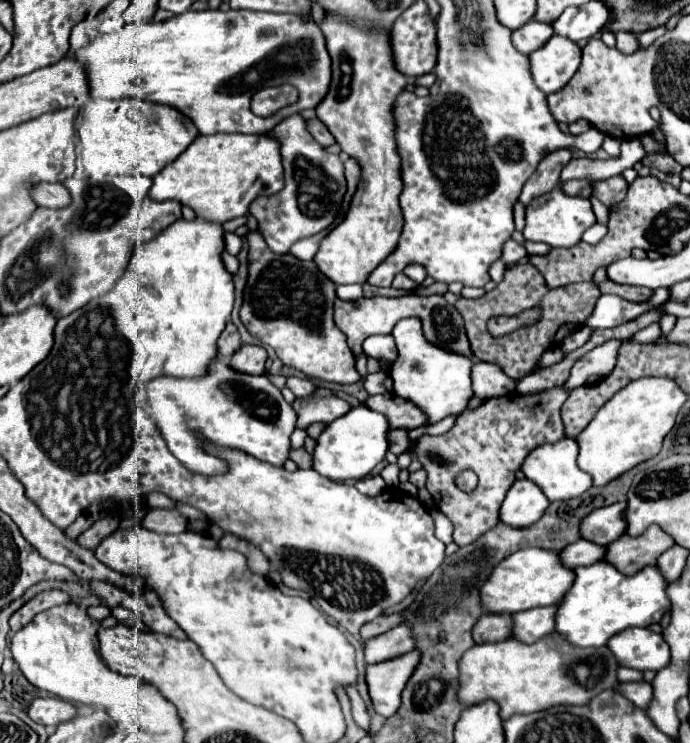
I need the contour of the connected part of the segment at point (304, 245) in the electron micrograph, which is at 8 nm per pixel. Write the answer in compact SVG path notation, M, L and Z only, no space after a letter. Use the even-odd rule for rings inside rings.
M310 239L298 241L298 243L290 249L290 253L292 253L294 257L298 257L298 259L312 259L312 257L316 255L316 251L318 251L318 243L310 243Z

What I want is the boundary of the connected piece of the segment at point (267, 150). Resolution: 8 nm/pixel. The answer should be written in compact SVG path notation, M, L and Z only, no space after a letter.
M198 135L168 167L152 177L150 197L156 201L174 199L194 209L198 217L224 223L248 213L252 199L262 191L272 195L284 187L280 147L266 135Z

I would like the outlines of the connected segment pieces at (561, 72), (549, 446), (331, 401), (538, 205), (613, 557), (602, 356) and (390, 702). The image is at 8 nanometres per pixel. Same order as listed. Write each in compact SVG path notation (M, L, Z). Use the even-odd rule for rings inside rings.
M550 37L540 49L528 55L530 73L540 91L546 95L560 91L580 65L580 47L566 37Z
M564 439L558 443L544 443L538 445L522 463L522 471L524 475L536 483L542 493L548 497L548 501L566 501L566 499L574 499L578 495L582 495L584 491L588 491L592 487L592 479L588 477L588 473L580 471L576 465L576 455L578 455L578 445L574 439Z
M316 389L316 393L296 399L292 403L294 411L298 413L298 427L306 429L310 423L332 423L334 419L346 415L350 411L350 405L336 397L330 389Z
M556 187L548 195L534 199L526 207L524 237L528 241L548 243L550 247L572 247L582 239L584 231L590 229L594 223L596 223L596 217L594 217L594 211L592 211L592 205L588 199L564 195L562 189Z
M652 525L640 537L622 535L606 547L604 563L616 567L622 575L630 577L640 569L654 565L656 557L674 545L672 537L668 537L660 527Z
M614 339L610 343L606 341L606 345L600 345L600 347L592 349L588 355L582 355L574 363L570 379L566 381L566 387L568 385L570 385L570 389L580 387L580 385L586 383L586 379L590 375L600 375L600 377L610 375L610 371L616 367L616 357L618 357L622 343L624 341L620 341L620 339Z
M410 651L402 657L388 659L384 663L366 665L366 683L368 693L372 699L372 707L378 715L390 717L396 713L400 705L400 693L412 675L412 669L416 667L416 661L420 659L420 653Z

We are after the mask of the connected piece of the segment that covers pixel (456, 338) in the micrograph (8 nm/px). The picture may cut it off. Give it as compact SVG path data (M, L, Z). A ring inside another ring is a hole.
M409 294L396 297L396 299L375 296L372 299L362 297L362 299L356 299L356 301L336 299L336 303L334 303L334 323L346 335L348 347L352 349L354 355L362 353L362 343L364 343L366 337L388 335L392 331L392 327L404 317L418 317L422 321L424 337L426 337L428 343L432 343L440 349L446 349L450 353L458 353L458 355L464 355L464 357L470 357L470 359L474 357L472 349L470 349L470 341L466 337L466 327L464 327L462 315L442 295L420 297L420 295Z

